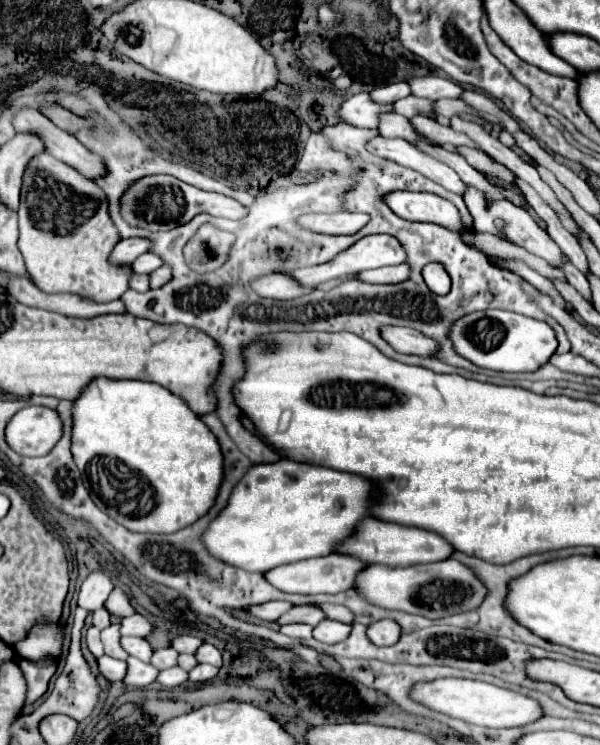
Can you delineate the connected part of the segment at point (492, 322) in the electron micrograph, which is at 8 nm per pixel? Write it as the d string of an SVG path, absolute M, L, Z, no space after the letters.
M484 310L468 314L452 326L450 338L460 356L468 358L476 366L500 372L534 372L542 368L558 348L556 332L546 322L508 310Z

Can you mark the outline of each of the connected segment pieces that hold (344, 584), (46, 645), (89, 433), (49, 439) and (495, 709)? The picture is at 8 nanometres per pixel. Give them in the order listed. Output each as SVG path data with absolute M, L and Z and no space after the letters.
M328 554L322 558L310 558L310 560L300 560L294 564L284 564L284 566L276 566L274 570L266 572L266 580L270 584L274 584L276 588L284 590L284 592L296 592L296 594L338 594L344 590L354 588L356 576L364 570L364 564L360 564L360 560L352 560L352 556L336 556L336 554Z
M38 622L28 630L24 640L18 640L12 648L26 660L58 660L62 654L64 626L60 622Z
M96 378L74 402L72 416L72 454L80 472L86 472L84 486L94 504L124 528L172 534L194 524L216 502L224 480L218 438L168 388L154 382Z
M46 406L22 408L6 426L6 442L20 456L44 456L60 438L60 414Z
M440 678L426 684L416 684L412 690L412 698L432 710L444 712L448 716L460 718L464 722L488 728L520 728L530 722L536 722L544 716L540 702L520 692L498 688L494 684L478 682L478 680L460 680L460 678Z

